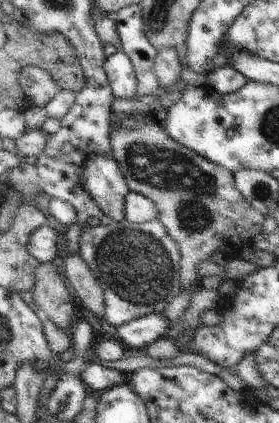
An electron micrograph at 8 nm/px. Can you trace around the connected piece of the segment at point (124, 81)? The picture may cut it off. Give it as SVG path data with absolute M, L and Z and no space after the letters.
M122 50L105 57L103 69L116 99L129 99L137 91L137 76L130 57Z

